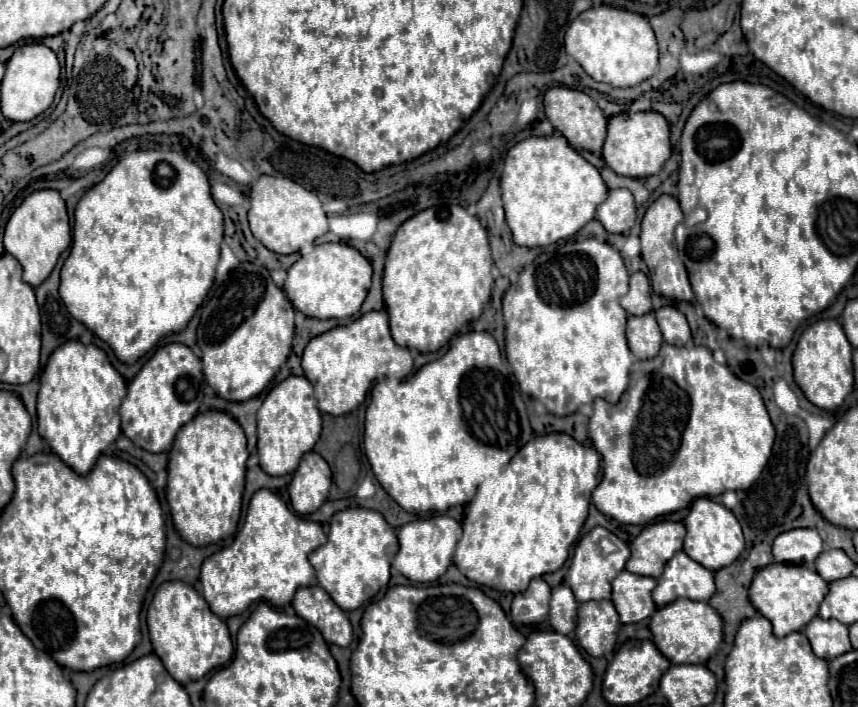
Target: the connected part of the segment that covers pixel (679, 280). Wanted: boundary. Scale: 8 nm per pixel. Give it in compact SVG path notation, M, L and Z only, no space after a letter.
M661 195L645 213L643 223L641 223L641 257L649 267L649 277L651 277L651 287L657 295L675 299L675 301L695 301L695 295L691 291L685 265L681 265L681 259L677 257L677 245L675 245L675 227L677 223L683 221L683 211L677 203L675 197L671 195Z

